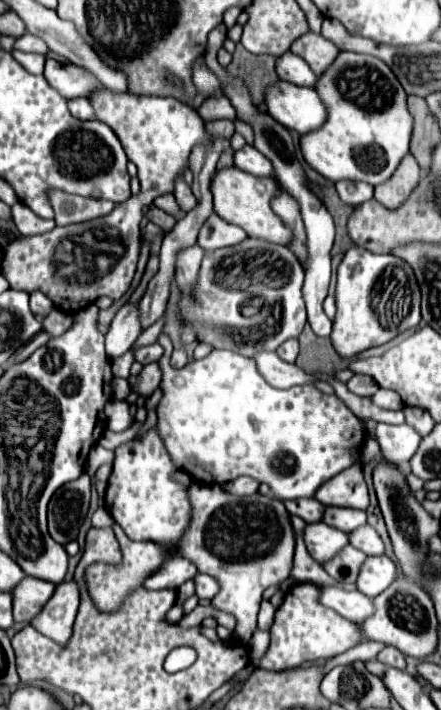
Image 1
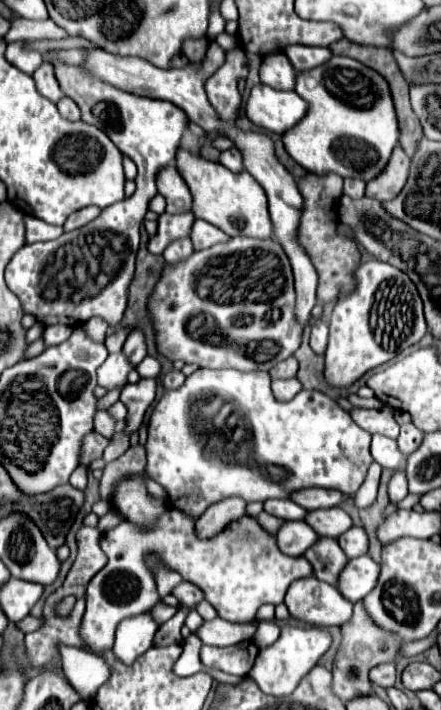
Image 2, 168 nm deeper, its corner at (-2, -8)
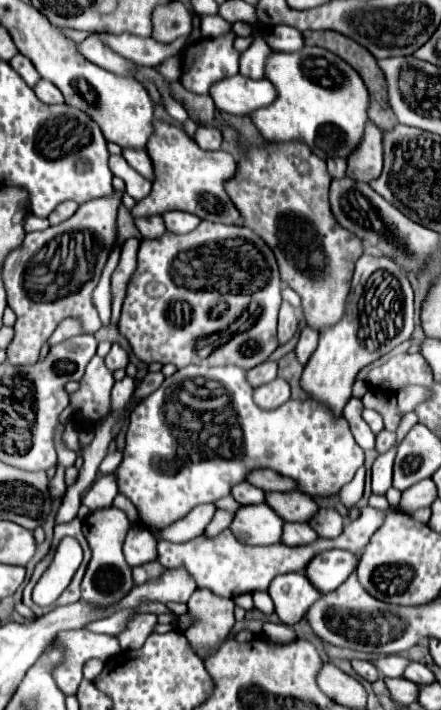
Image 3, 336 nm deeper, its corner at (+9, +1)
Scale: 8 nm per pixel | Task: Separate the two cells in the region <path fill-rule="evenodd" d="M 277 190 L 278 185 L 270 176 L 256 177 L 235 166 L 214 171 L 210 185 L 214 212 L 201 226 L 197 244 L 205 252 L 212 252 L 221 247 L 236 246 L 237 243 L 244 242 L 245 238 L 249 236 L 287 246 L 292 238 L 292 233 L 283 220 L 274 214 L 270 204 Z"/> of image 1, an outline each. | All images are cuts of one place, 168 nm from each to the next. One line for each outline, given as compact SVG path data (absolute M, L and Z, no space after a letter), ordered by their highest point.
M225 167L213 172L210 191L213 197L213 211L229 224L242 227L249 237L265 239L278 245L288 245L292 238L290 229L274 214L270 201L276 195L276 181L267 177L247 174L237 167Z
M213 212L204 225L201 226L197 236L197 244L205 252L212 252L221 247L236 246L237 243L244 242L248 237L242 227L229 224Z

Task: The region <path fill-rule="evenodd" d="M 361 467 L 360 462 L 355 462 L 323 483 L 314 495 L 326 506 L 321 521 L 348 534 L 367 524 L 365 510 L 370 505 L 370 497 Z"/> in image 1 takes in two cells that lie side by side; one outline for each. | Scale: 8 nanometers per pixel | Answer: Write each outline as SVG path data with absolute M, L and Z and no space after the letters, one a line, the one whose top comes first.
M355 462L349 469L341 471L323 483L314 498L325 506L366 510L370 497L361 467L360 462Z
M326 506L324 518L321 521L349 534L349 532L356 530L357 527L367 524L367 515L365 510Z

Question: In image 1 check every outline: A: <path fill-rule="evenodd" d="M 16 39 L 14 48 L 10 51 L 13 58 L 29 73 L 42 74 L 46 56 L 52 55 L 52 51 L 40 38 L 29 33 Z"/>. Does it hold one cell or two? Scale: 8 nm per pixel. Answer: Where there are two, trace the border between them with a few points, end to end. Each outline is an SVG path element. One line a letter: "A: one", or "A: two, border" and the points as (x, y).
A: two, border (14, 48), (30, 51), (46, 55)

